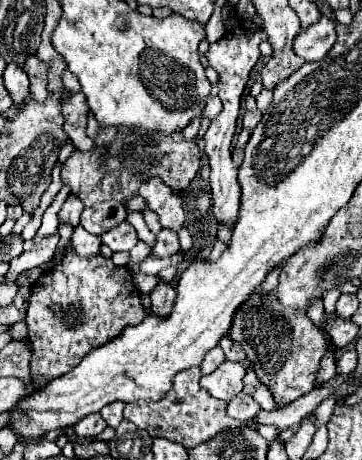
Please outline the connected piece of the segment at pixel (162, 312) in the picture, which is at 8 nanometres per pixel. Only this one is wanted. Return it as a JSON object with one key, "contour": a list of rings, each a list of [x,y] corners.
{"contour":[[[160,281],[156,285],[156,289],[150,293],[150,299],[152,299],[152,311],[160,317],[166,317],[176,299],[176,291],[172,289],[172,285],[168,281]]]}

